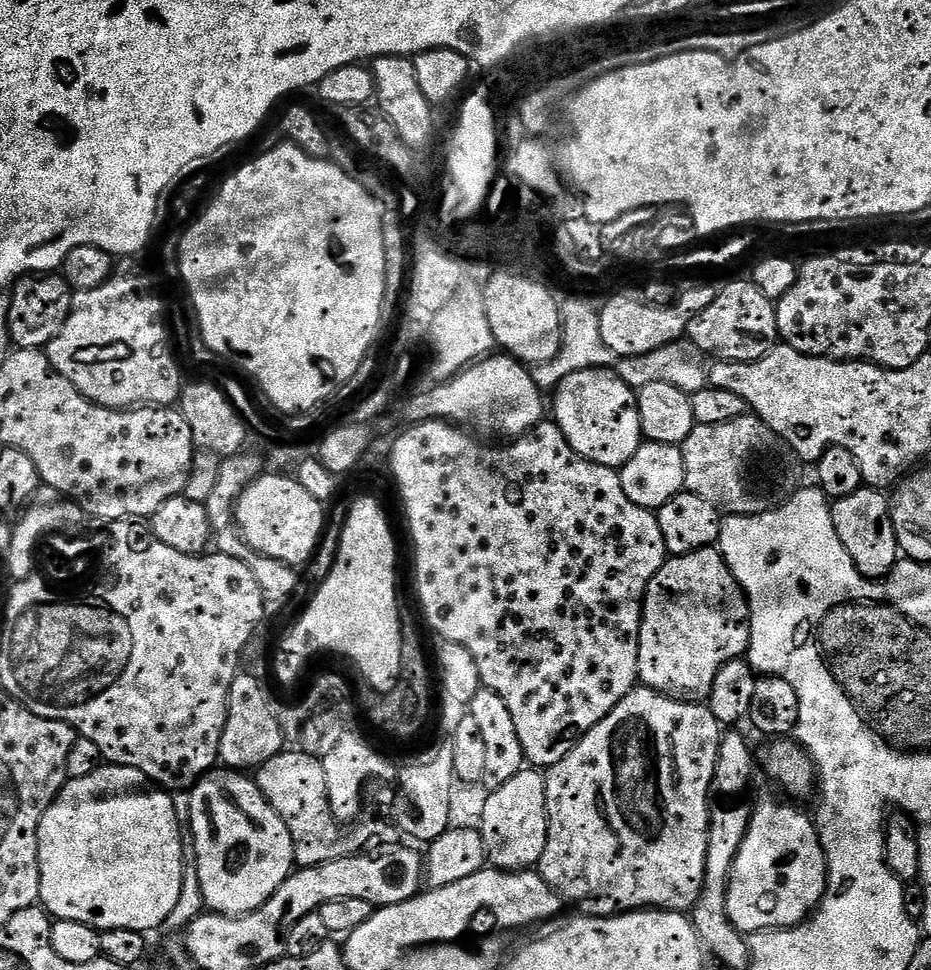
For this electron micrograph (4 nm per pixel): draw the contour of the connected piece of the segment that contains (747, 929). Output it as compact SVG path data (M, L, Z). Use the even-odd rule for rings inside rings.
M764 800L753 807L752 820L748 823L746 838L734 858L732 873L728 879L728 917L741 934L767 932L792 928L801 924L816 911L824 891L828 888L828 857L820 844L820 833L811 815L799 812L791 803L775 804Z

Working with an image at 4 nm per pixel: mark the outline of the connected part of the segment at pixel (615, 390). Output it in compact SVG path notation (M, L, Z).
M611 367L587 368L567 376L554 390L554 422L579 456L607 468L621 469L644 440L636 392Z

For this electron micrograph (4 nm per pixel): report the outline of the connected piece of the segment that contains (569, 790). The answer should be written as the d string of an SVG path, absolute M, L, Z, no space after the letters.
M637 686L632 689L614 710L598 726L594 726L577 740L576 745L554 767L547 769L546 802L548 803L548 837L546 850L542 850L542 858L538 871L551 886L561 901L577 904L590 916L615 916L621 912L637 910L691 910L696 907L698 894L702 890L704 871L706 870L706 846L708 845L708 795L710 782L714 778L714 766L718 762L718 746L722 735L722 726L714 718L714 714L703 703L686 704L683 700L674 700L671 696L663 696L652 688Z

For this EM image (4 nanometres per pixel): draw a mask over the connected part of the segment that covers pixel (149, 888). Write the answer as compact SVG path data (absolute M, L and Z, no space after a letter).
M108 764L94 770L94 774L86 774L86 778L69 779L62 791L56 796L56 801L46 810L46 814L42 814L42 822L38 826L39 903L44 911L56 920L82 922L100 932L106 930L138 930L145 934L151 933L151 928L157 927L159 929L164 925L170 910L174 910L174 906L178 902L178 894L182 894L182 878L186 871L186 865L184 865L184 844L186 848L186 840L185 837L183 840L180 835L182 835L182 829L176 817L171 795L159 787L150 787L148 777L143 776L138 770L117 764Z

